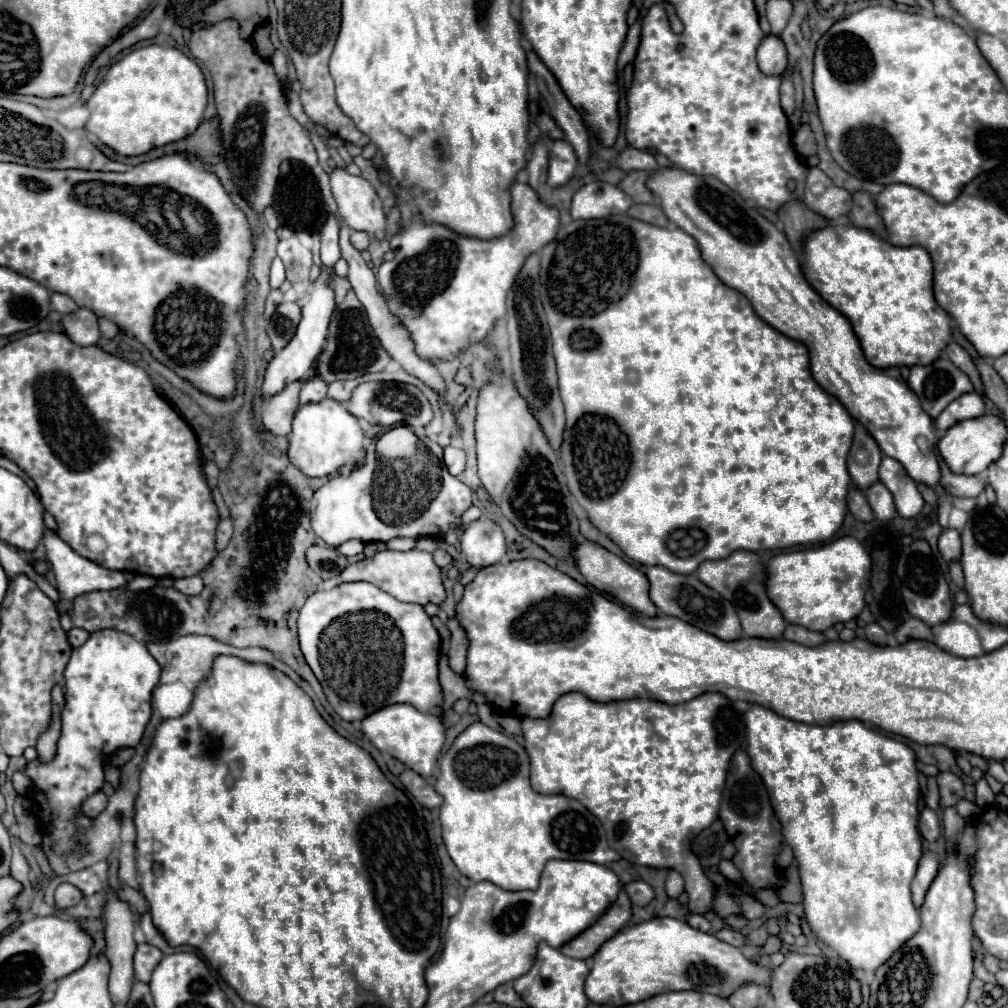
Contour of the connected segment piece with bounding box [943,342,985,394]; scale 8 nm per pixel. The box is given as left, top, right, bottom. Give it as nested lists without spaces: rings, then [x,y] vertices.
[[[951,342],[947,348],[945,348],[945,352],[943,352],[943,356],[947,356],[961,372],[965,372],[967,376],[969,376],[969,380],[971,380],[971,384],[973,384],[973,388],[977,390],[977,392],[981,392],[983,394],[983,390],[985,390],[985,386],[983,386],[983,380],[981,380],[981,374],[979,374],[979,370],[977,370],[977,366],[975,366],[975,362],[971,360],[971,356],[959,346],[959,344],[955,344],[955,342]]]

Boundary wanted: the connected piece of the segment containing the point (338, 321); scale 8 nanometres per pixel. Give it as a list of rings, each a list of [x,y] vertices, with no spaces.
[[[335,278],[335,296],[337,296],[337,310],[333,312],[331,324],[329,324],[329,340],[319,356],[319,374],[329,382],[333,380],[347,380],[347,378],[359,378],[367,372],[381,372],[385,364],[389,362],[389,354],[381,346],[379,338],[375,336],[375,330],[371,328],[367,314],[363,306],[359,304],[351,284],[347,278]]]

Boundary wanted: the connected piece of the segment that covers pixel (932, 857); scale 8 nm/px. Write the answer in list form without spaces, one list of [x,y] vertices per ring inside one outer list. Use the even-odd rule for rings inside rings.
[[[923,854],[921,860],[919,860],[919,868],[917,868],[917,874],[913,878],[913,884],[911,884],[911,894],[913,894],[913,904],[915,908],[921,908],[923,904],[923,898],[925,898],[925,892],[929,888],[929,884],[933,882],[937,870],[939,870],[939,856],[937,854]]]

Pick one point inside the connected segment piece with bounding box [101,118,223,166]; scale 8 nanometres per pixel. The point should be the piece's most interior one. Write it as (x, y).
(202, 143)

